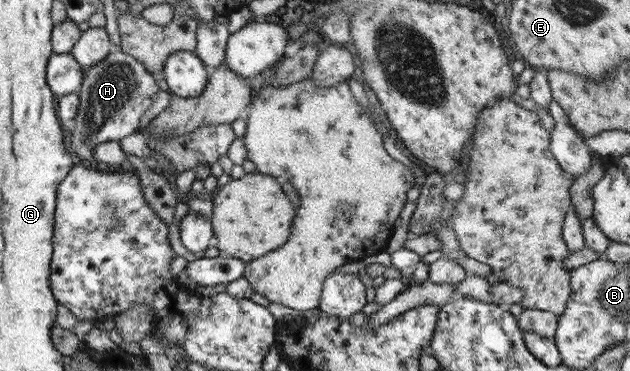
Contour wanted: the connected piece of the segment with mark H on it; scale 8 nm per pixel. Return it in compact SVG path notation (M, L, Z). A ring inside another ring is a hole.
M118 49L111 50L104 59L84 70L77 94L77 113L65 129L70 132L70 149L82 163L90 168L100 168L91 147L108 140L122 139L137 131L139 118L160 90L153 76L146 71L144 65L130 59L129 55Z

